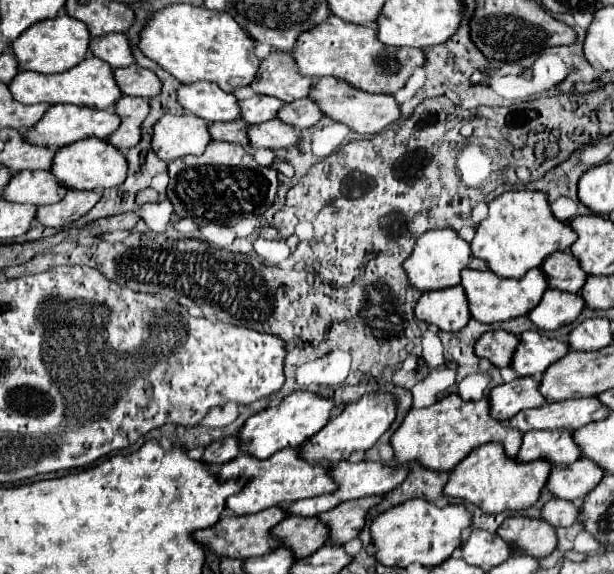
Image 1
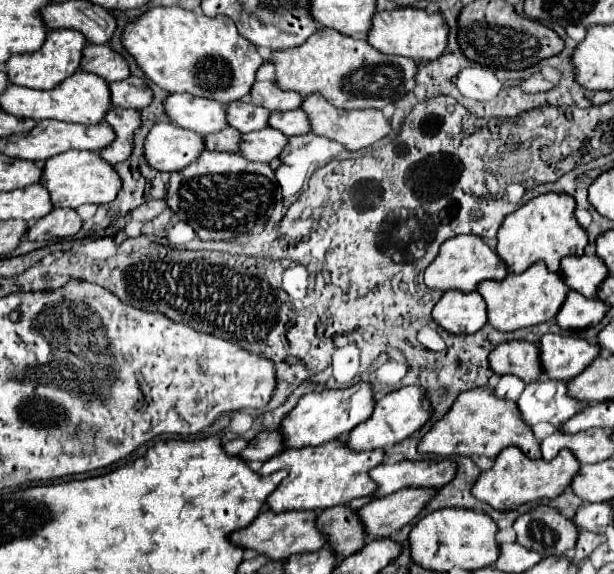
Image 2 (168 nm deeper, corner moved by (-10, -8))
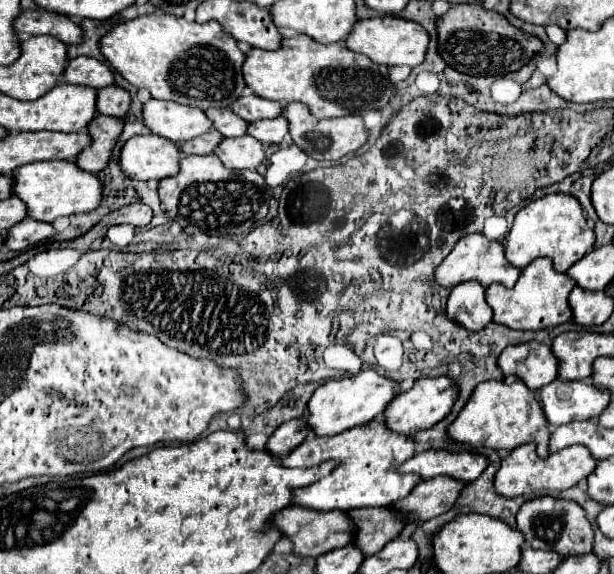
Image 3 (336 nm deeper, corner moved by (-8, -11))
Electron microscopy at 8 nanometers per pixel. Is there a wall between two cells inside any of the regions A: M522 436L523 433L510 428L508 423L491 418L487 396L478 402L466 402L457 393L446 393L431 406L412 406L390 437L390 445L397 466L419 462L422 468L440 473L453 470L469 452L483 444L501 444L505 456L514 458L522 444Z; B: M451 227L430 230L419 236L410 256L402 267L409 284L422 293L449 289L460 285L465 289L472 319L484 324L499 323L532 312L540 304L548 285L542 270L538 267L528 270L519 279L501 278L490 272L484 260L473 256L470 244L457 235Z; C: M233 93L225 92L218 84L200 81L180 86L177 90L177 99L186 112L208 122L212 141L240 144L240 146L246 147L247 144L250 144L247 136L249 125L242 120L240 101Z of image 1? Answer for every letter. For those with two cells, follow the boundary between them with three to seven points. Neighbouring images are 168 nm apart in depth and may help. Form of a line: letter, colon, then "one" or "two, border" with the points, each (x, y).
A: one
B: two, border (488, 269), (465, 268), (459, 274), (460, 284)
C: two, border (241, 119), (212, 121), (208, 124)

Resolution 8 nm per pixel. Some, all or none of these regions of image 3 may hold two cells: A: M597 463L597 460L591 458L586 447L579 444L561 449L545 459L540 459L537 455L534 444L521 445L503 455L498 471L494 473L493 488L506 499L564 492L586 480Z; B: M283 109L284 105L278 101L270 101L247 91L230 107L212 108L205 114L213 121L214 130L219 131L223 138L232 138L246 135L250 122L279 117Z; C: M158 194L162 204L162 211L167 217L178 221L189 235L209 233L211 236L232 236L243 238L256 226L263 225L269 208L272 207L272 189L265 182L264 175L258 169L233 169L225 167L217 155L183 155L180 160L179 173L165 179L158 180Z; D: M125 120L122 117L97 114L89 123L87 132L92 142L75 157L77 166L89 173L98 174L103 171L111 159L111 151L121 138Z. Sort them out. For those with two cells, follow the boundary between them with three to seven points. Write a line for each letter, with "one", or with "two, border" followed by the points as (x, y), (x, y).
A: one
B: two, border (229, 107), (241, 117), (250, 121)
C: one
D: one

